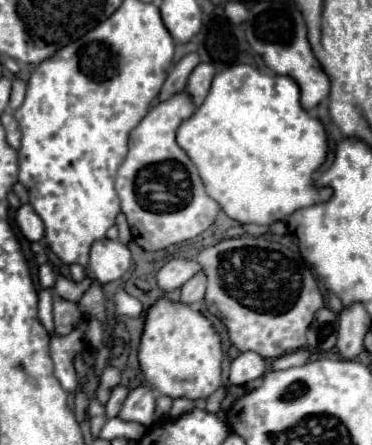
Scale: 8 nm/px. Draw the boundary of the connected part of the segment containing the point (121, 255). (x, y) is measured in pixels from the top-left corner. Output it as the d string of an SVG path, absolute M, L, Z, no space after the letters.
M99 239L91 247L89 267L91 267L91 273L97 277L97 281L105 285L125 275L125 271L131 267L131 253L127 245L119 241Z

